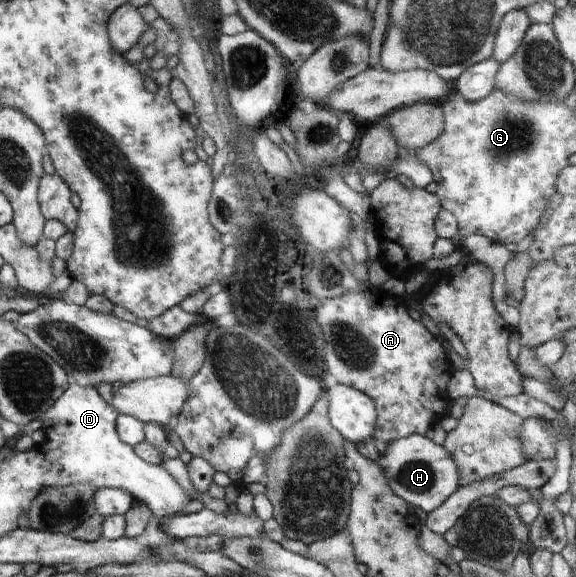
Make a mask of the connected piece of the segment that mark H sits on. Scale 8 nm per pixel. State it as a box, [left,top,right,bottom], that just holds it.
[378,434,460,514]

